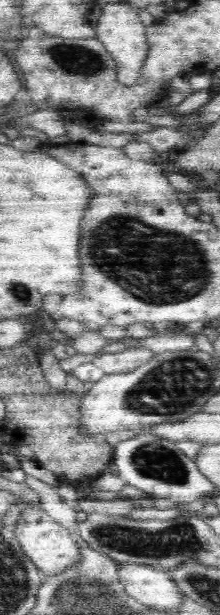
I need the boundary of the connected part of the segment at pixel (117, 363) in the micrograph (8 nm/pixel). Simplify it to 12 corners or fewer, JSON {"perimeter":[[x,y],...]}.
{"perimeter":[[125,349],[98,355],[92,364],[105,374],[131,371],[155,354]]}

